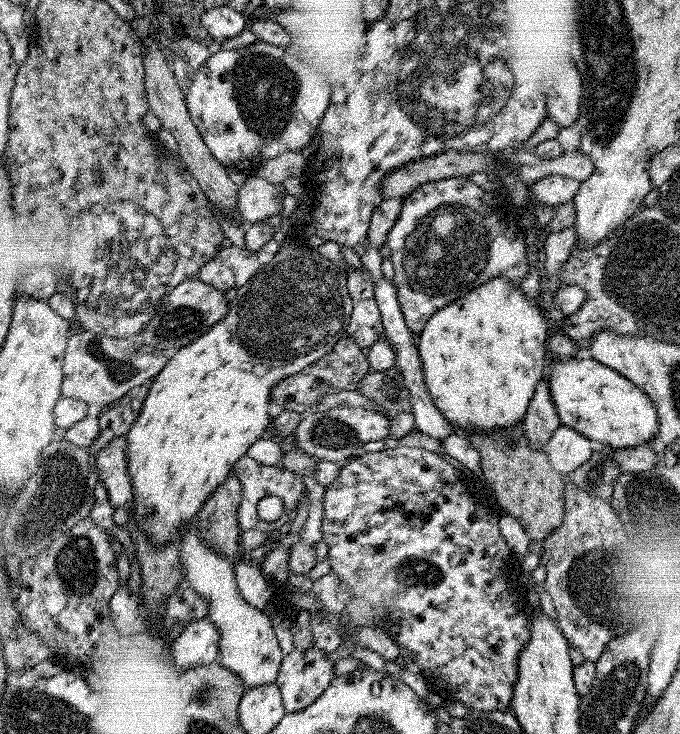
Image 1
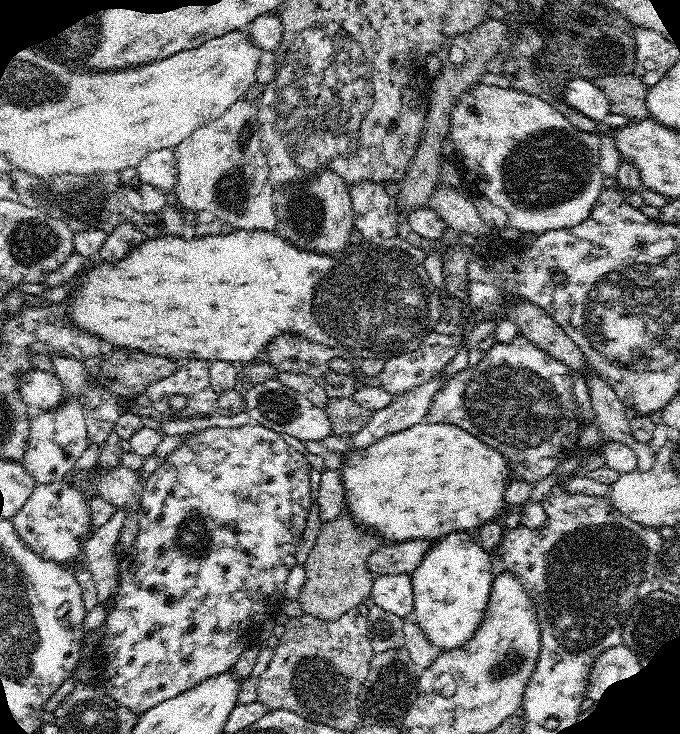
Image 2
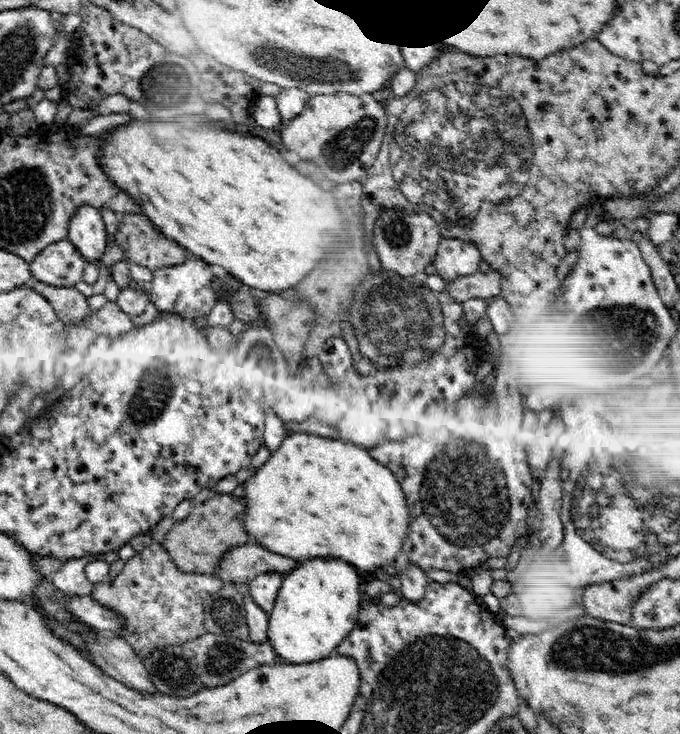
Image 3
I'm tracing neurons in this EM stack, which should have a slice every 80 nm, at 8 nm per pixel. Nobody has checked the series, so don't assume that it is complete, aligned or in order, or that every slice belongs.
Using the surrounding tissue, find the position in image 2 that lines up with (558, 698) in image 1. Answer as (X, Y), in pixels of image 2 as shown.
(198, 721)

